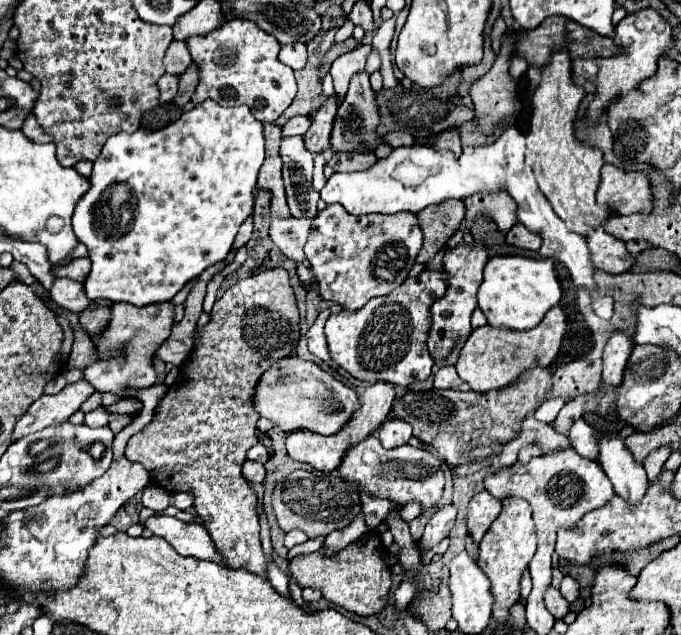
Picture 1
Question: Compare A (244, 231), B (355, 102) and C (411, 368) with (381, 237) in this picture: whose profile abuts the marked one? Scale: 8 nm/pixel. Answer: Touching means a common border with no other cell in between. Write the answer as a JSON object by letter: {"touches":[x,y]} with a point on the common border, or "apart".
{"A":"apart","B":"apart","C":{"touches":[376,296]}}

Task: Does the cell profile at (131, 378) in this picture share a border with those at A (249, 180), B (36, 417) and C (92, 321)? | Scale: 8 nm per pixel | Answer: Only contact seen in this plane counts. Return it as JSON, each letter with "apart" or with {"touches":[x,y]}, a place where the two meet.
{"A":{"touches":[141,306]},"B":{"touches":[90,383]},"C":{"touches":[105,326]}}

